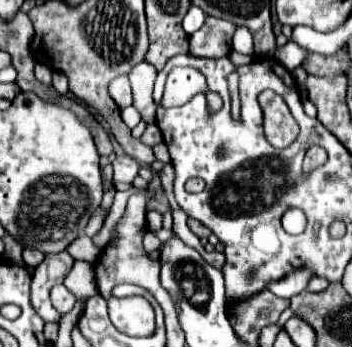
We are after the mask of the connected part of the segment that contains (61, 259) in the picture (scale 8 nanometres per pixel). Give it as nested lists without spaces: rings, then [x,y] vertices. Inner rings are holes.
[[[61,251],[47,255],[45,261],[35,267],[31,281],[31,305],[43,321],[59,321],[59,313],[49,301],[49,291],[55,283],[63,283],[65,273],[73,267],[73,261],[75,259],[67,251]]]

